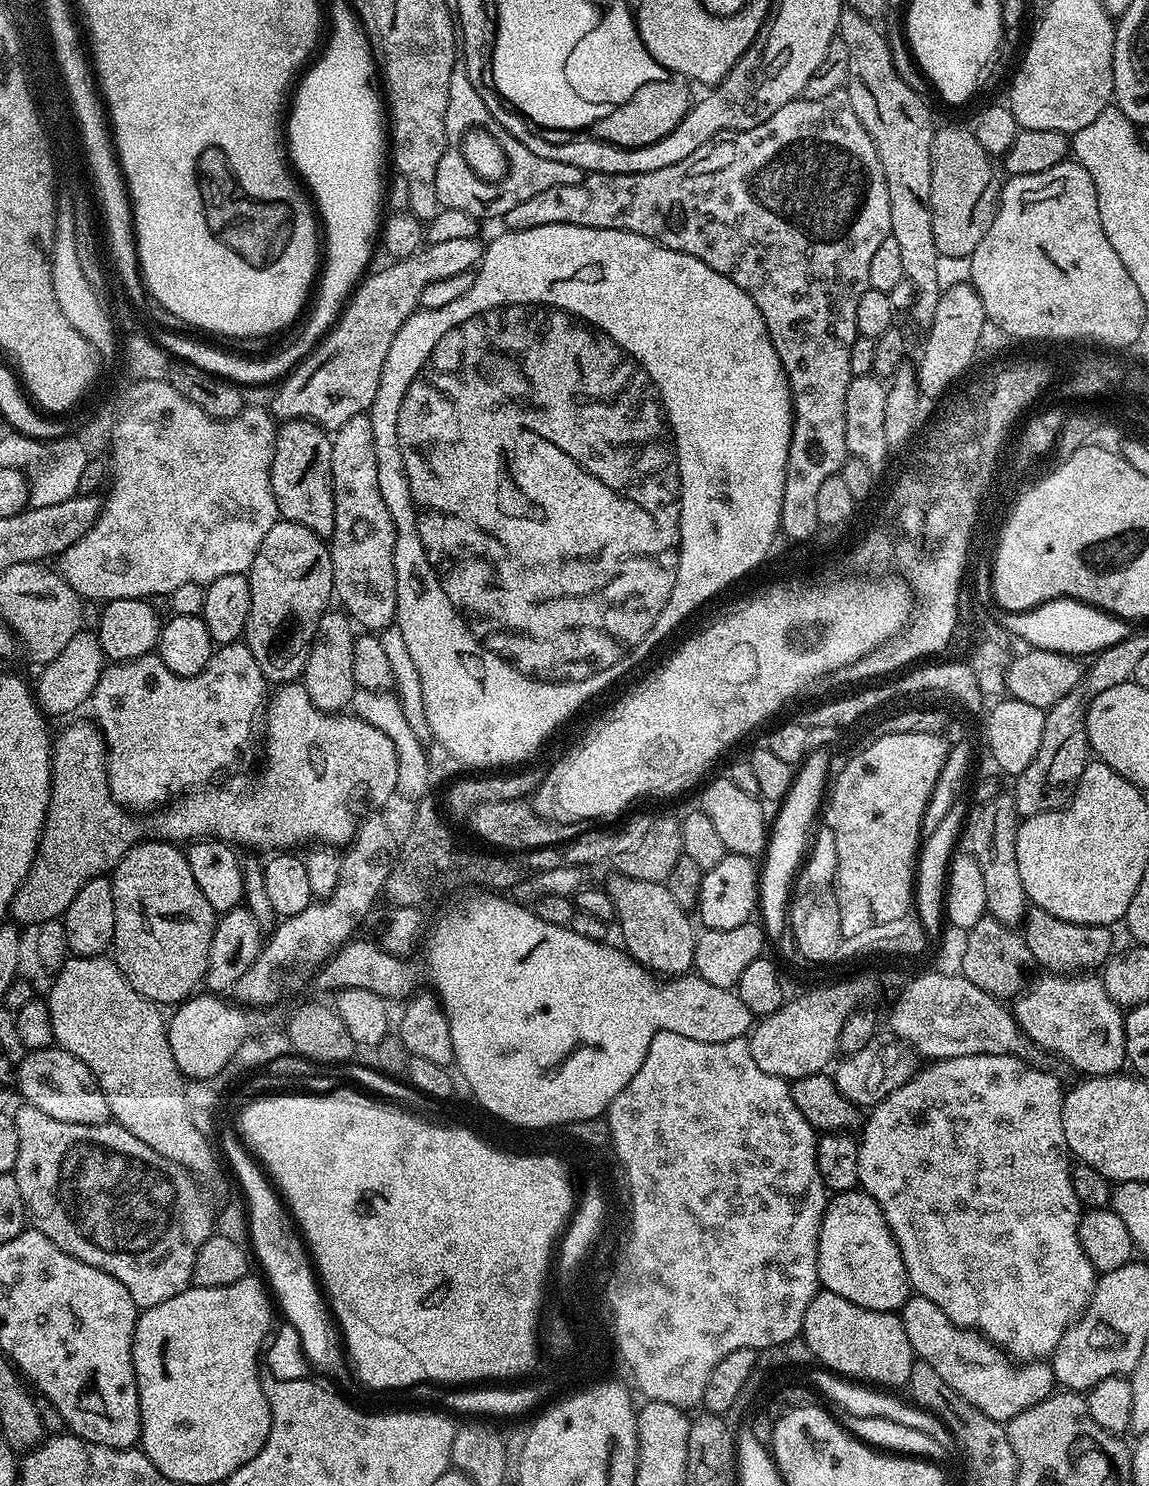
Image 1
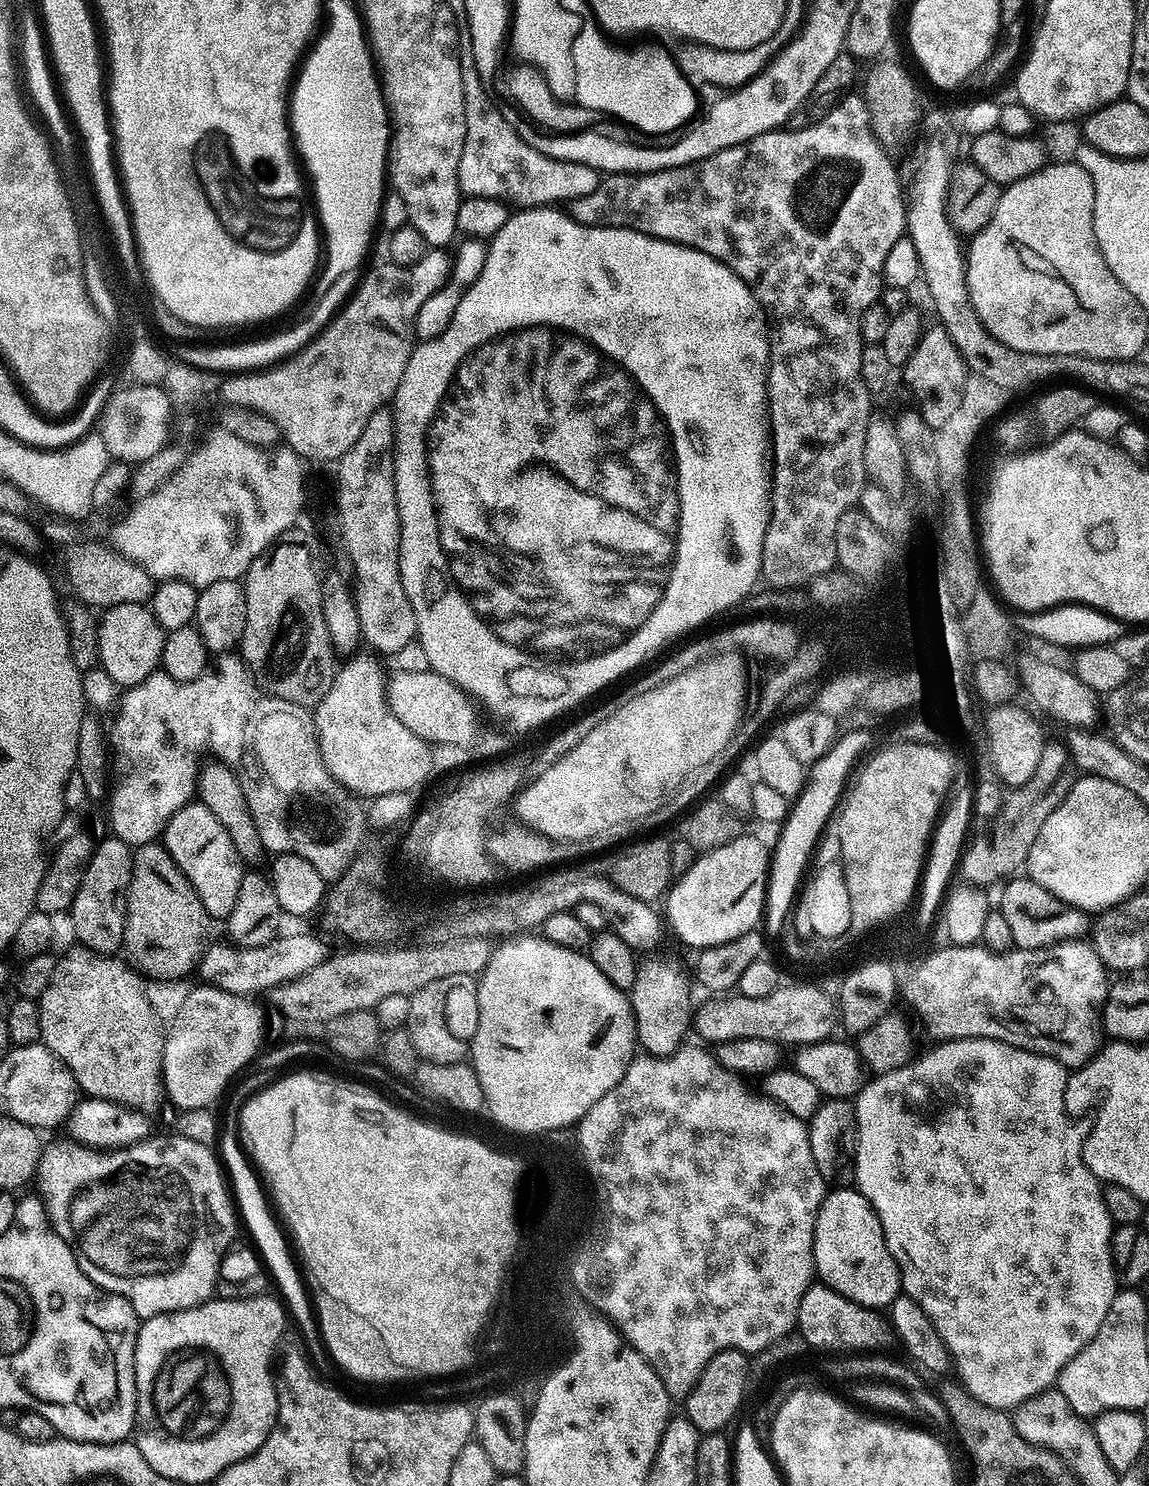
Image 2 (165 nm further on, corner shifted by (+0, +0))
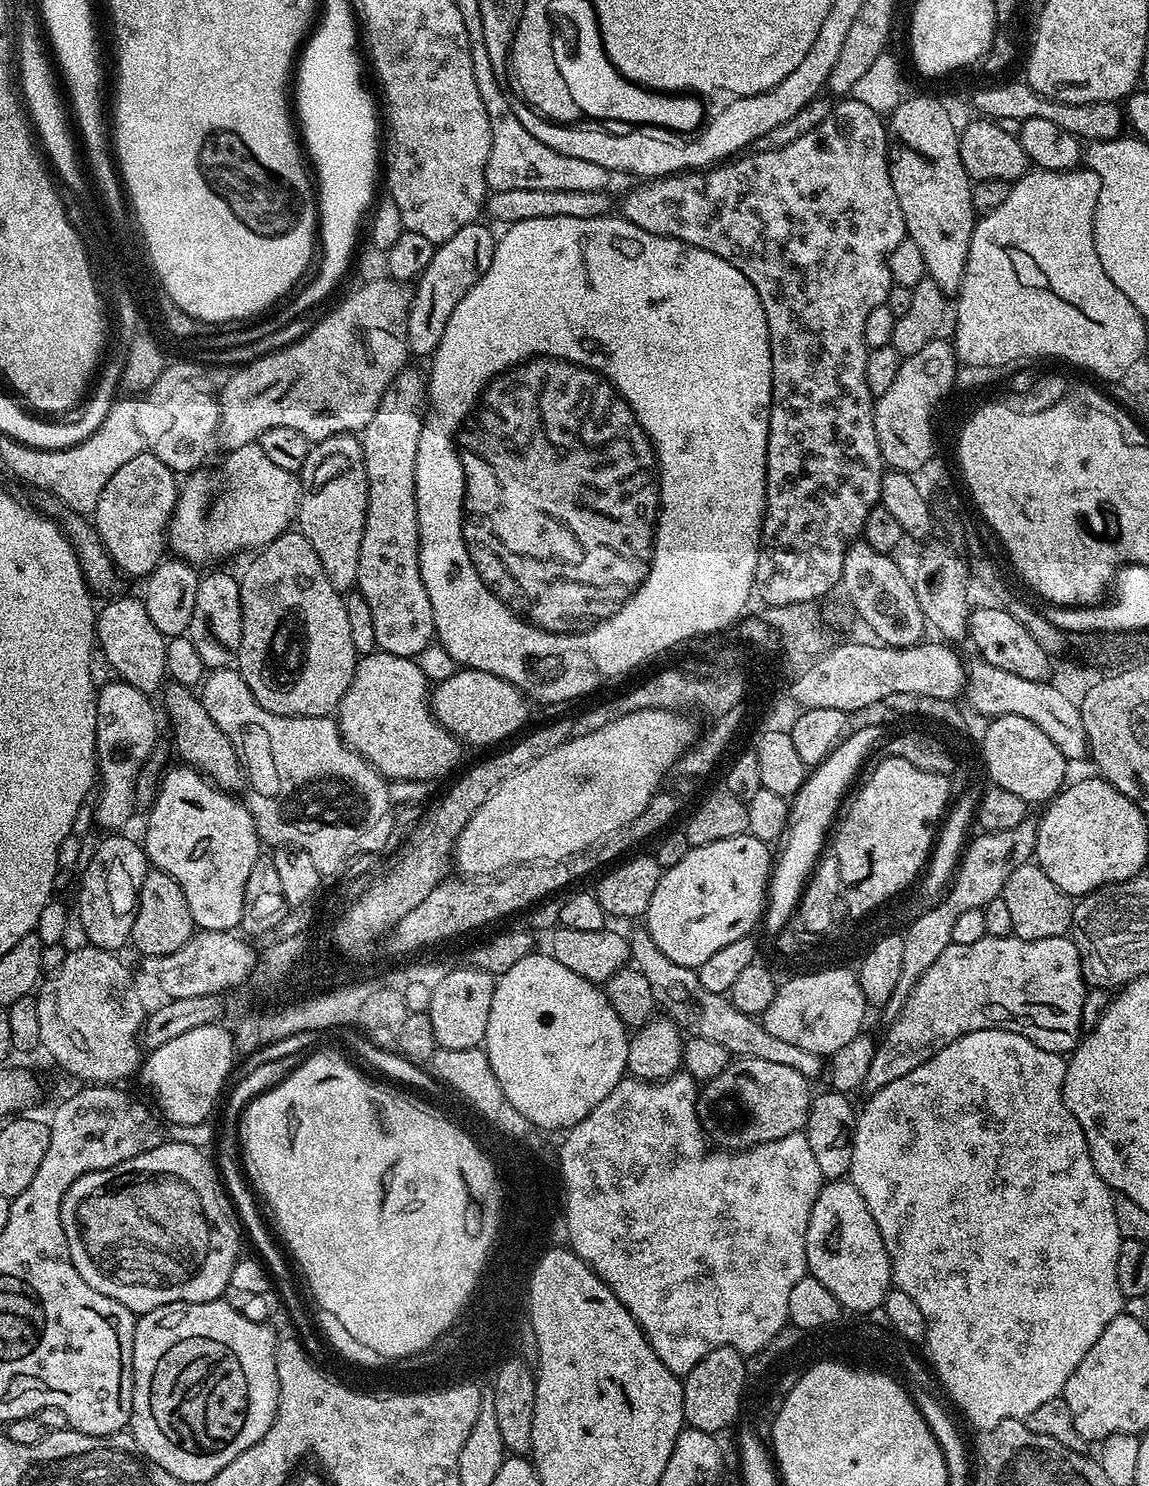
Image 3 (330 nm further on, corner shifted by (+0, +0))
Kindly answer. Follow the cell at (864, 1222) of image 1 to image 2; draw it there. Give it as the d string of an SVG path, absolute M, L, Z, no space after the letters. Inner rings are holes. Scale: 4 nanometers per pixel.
M836 1186L825 1195L816 1215L812 1263L819 1283L842 1294L842 1298L850 1298L850 1302L884 1310L901 1295L900 1268L886 1246L882 1222L855 1187Z

